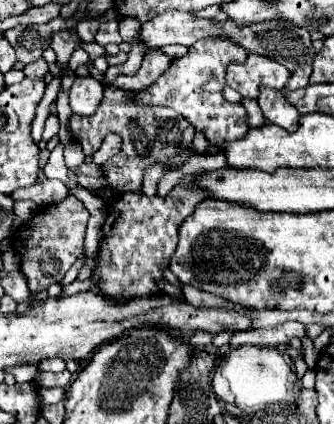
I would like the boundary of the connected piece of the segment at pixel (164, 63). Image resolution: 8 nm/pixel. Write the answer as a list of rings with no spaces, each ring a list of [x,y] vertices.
[[[146,51],[138,73],[136,75],[124,75],[124,73],[118,75],[114,79],[114,85],[122,87],[122,89],[132,89],[132,91],[144,91],[170,67],[170,63],[172,63],[172,59],[168,55],[164,55],[162,51]]]

